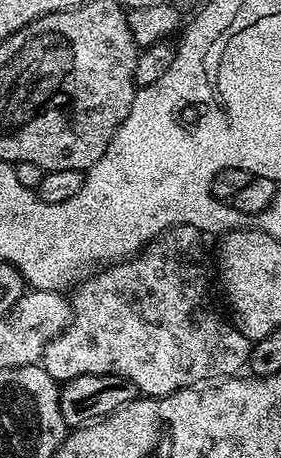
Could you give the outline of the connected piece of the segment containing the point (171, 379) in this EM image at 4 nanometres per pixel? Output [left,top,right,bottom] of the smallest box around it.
[39,225,251,397]

